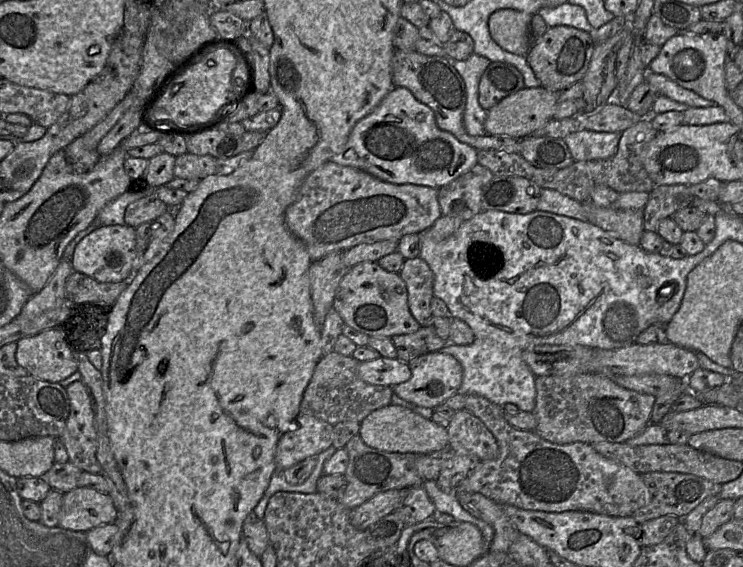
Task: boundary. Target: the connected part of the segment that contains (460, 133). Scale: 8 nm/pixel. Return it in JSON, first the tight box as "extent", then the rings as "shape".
{"extent":[392,50,520,154],"shape":[[[394,50],[392,57],[392,83],[396,87],[407,88],[421,103],[431,108],[437,126],[453,134],[460,142],[474,147],[476,150],[503,150],[520,154],[519,140],[506,135],[471,136],[463,124],[466,106],[465,83],[455,69],[452,59],[447,56],[427,56],[416,50]]]}

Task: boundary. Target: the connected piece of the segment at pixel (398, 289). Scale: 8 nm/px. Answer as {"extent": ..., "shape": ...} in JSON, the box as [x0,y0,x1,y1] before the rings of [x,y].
{"extent":[333,261,421,337],"shape":[[[364,261],[349,268],[339,282],[333,307],[346,325],[369,337],[393,337],[421,328],[409,310],[405,282],[399,273],[386,271],[378,262]]]}

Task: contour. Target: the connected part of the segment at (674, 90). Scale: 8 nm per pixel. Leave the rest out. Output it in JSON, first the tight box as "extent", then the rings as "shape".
{"extent":[644,68,718,107],"shape":[[[645,68],[644,81],[659,96],[666,96],[679,103],[693,107],[714,107],[718,106],[715,102],[707,100],[695,92],[679,86],[669,78],[647,71]]]}

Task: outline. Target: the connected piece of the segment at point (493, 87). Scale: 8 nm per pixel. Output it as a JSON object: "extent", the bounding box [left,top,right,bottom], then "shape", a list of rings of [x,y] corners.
{"extent":[478,62,525,111],"shape":[[[491,62],[479,81],[478,101],[489,111],[505,97],[525,88],[524,78],[513,65]]]}

